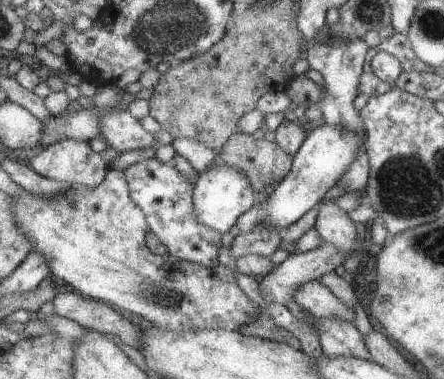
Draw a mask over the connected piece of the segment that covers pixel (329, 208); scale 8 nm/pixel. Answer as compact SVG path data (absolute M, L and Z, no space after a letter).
M335 199L317 202L315 207L317 207L313 225L315 231L320 235L321 240L334 245L334 248L343 254L346 260L356 238L353 222Z

